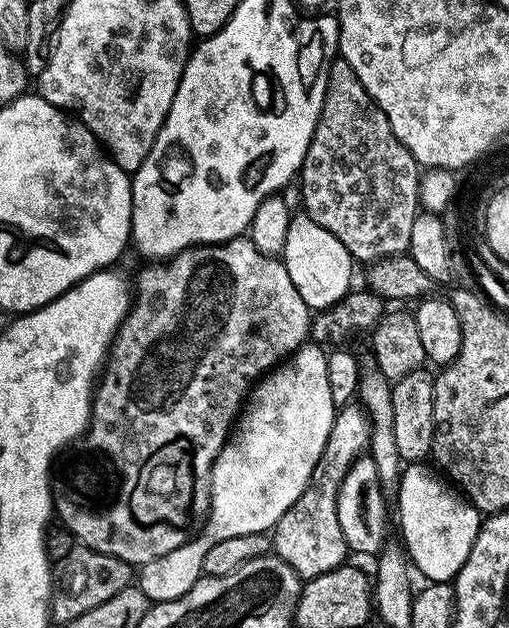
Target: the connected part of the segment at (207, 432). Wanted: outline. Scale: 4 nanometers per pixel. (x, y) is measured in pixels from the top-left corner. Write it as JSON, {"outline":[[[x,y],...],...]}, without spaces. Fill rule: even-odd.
{"outline":[[[248,237],[196,245],[166,261],[155,261],[147,266],[151,267],[140,273],[139,280],[134,280],[131,309],[111,343],[91,401],[91,421],[85,438],[78,444],[79,452],[72,463],[63,458],[58,460],[51,484],[54,514],[83,542],[80,543],[83,547],[98,551],[100,555],[112,555],[132,565],[151,563],[157,557],[165,557],[165,553],[173,553],[173,549],[190,543],[207,526],[211,513],[211,466],[217,453],[227,442],[253,384],[308,342],[313,318],[311,308],[301,301],[301,293],[297,293],[297,285],[293,285],[282,258],[263,255]]]}

